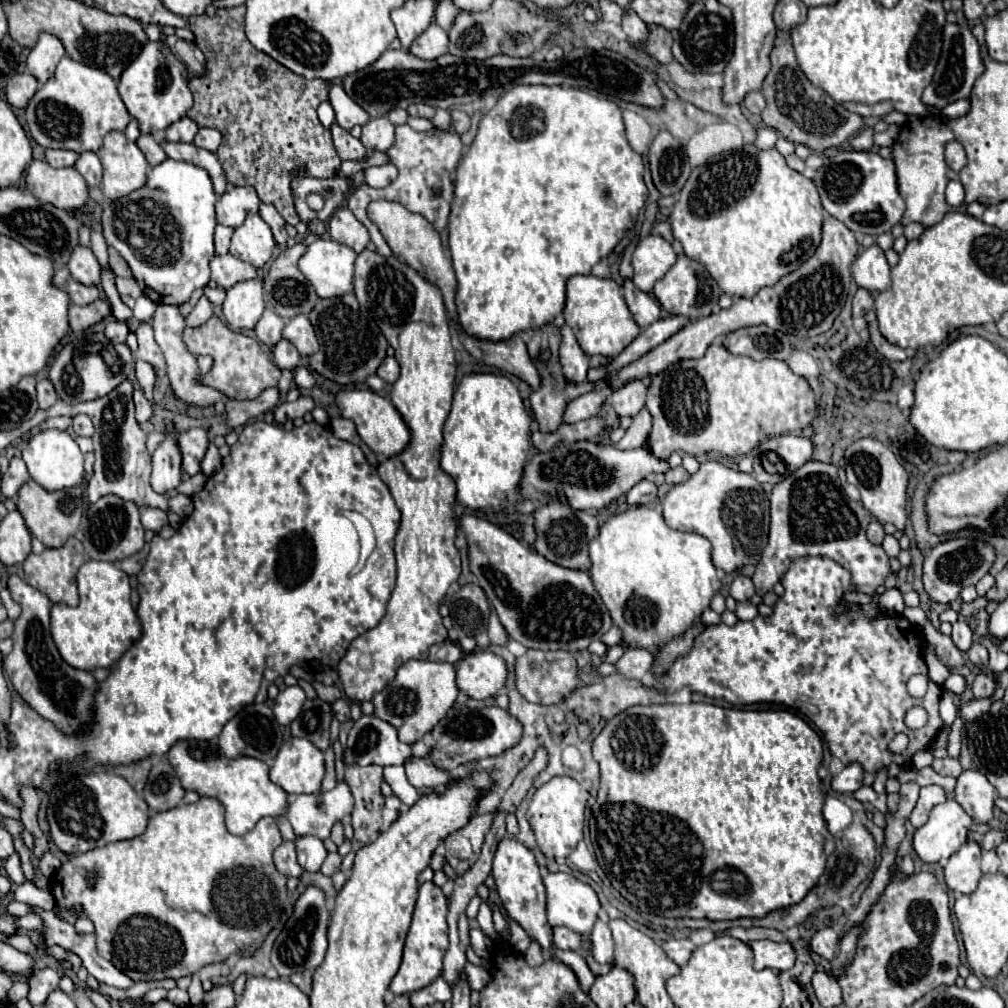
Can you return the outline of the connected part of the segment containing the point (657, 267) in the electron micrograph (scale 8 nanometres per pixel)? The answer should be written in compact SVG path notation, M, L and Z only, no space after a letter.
M649 234L633 252L633 284L643 292L651 292L653 284L675 264L675 258L677 256L667 240Z

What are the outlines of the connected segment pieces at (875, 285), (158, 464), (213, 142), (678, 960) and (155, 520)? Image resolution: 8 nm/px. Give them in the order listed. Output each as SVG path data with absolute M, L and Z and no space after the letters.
M877 244L863 250L857 256L857 260L851 264L851 272L857 286L867 290L871 296L877 296L879 292L891 288L891 278L889 278L891 268L885 260L883 250Z
M167 436L165 442L153 452L151 486L155 492L165 494L177 488L181 482L181 452L175 436Z
M201 128L193 140L193 144L197 148L205 148L209 152L217 152L219 144L221 144L221 134L215 128Z
M681 938L681 940L667 940L663 942L663 950L665 954L677 964L677 966L685 966L689 956L695 950L695 944L689 938Z
M143 508L141 510L141 524L145 530L159 532L167 524L167 514L159 508Z

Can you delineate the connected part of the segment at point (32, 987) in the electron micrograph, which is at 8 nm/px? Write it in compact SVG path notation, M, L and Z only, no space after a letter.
M39 970L35 972L27 982L29 982L29 994L27 994L27 1000L33 1004L33 1006L43 1006L47 996L59 988L59 980L61 976L57 972L45 972Z

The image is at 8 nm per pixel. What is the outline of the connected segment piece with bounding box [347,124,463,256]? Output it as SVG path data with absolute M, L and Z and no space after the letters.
M401 124L395 128L395 144L391 146L391 150L387 150L387 156L391 164L399 168L397 180L379 190L363 184L355 192L351 192L347 200L349 210L357 216L361 224L365 224L365 228L371 234L371 242L377 246L377 252L381 256L393 256L393 254L387 242L383 240L381 232L377 230L377 226L367 218L367 212L365 212L367 204L373 200L401 202L407 210L425 216L437 228L437 232L441 232L447 226L447 218L449 218L449 208L453 200L453 178L455 178L457 164L461 160L461 150L463 150L463 144L457 132L447 132L447 130L437 130L437 128L429 132L415 132L407 124Z

